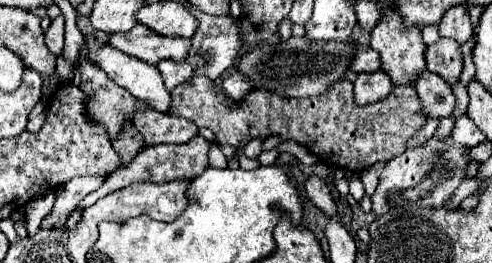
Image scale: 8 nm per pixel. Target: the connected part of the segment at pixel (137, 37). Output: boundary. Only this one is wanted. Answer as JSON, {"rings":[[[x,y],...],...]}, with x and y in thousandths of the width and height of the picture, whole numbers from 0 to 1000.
{"rings":[[[278,91],[254,129],[226,129],[217,152],[222,175],[234,175],[238,190],[283,221],[299,243],[319,243],[331,221],[352,228],[376,228],[388,152],[380,144],[335,144],[315,122],[307,122],[299,99]]]}

